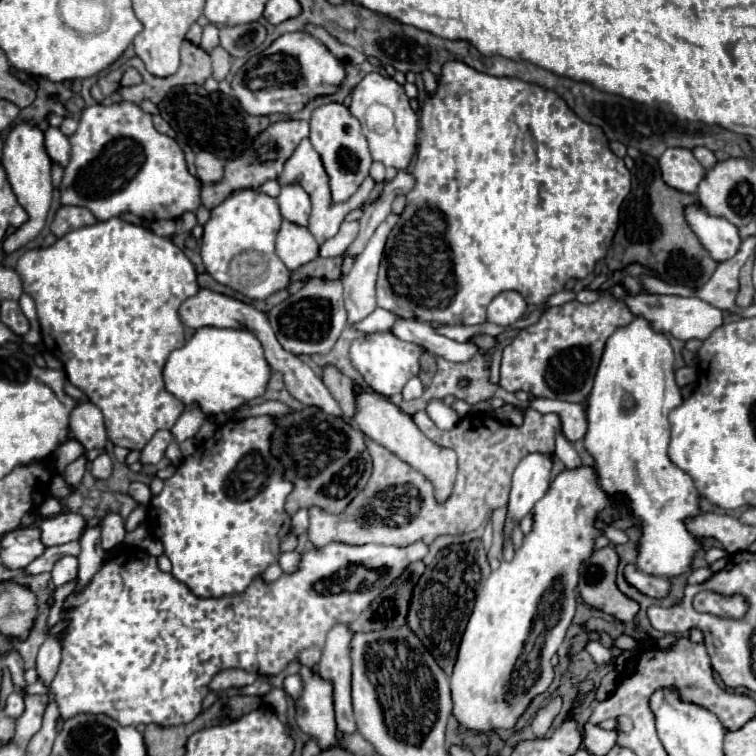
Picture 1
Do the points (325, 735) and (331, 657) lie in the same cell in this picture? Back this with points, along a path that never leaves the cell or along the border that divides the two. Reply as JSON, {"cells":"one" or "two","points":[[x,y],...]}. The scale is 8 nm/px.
{"cells":"two","points":[[319,671],[322,674],[322,677],[324,677],[324,679],[329,679],[329,682],[332,682],[333,685],[335,720],[337,723],[338,733]]}

